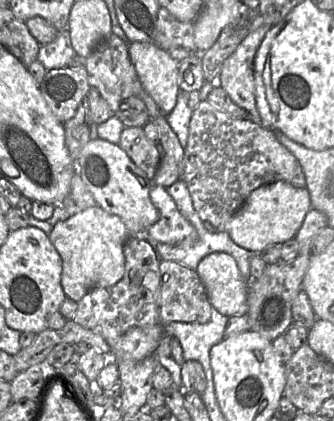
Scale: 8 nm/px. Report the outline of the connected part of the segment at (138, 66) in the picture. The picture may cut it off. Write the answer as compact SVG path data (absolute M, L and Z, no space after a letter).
M129 42L130 60L144 90L164 115L176 106L180 92L178 63L154 43Z

